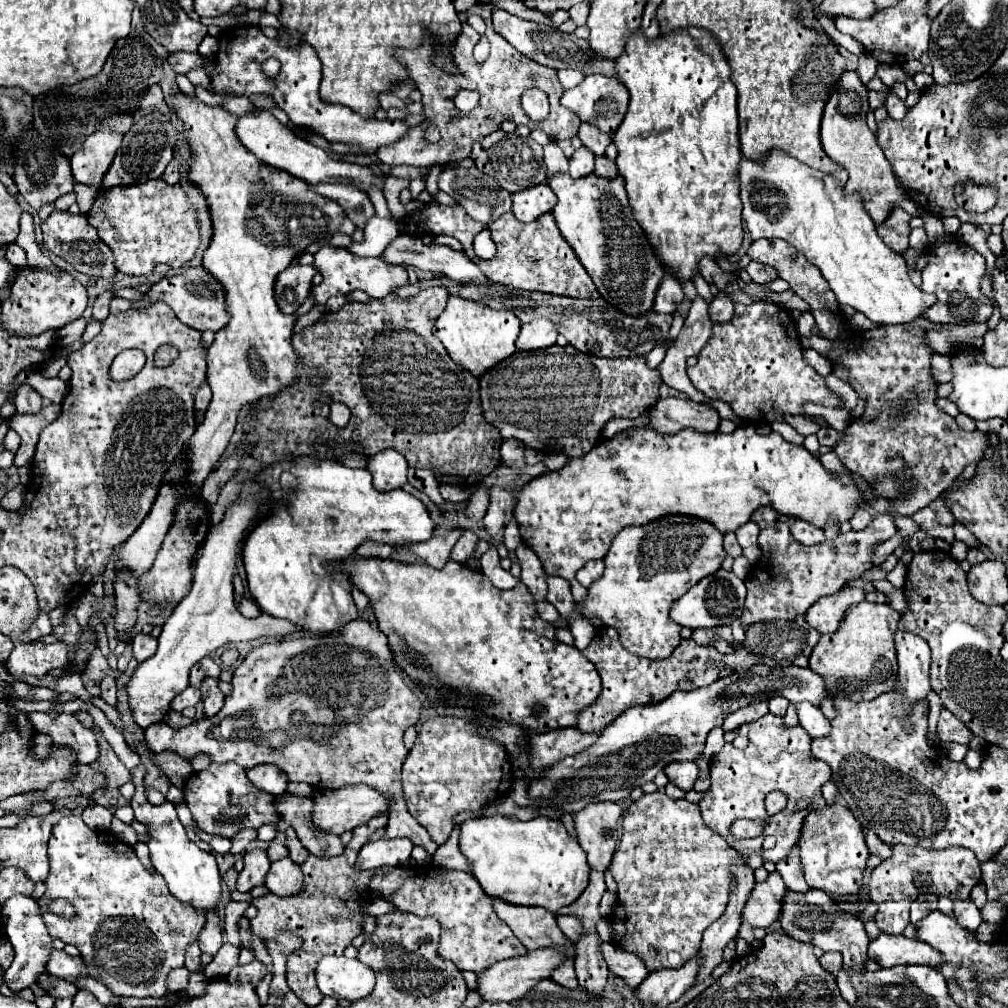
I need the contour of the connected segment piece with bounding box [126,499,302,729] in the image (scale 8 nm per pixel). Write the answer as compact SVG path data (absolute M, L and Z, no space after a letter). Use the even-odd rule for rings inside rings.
M254 499L232 503L222 519L222 523L210 529L210 535L204 543L204 553L198 559L194 585L190 593L176 605L174 613L162 627L158 637L158 651L154 657L146 659L138 665L130 681L126 683L128 703L132 711L132 719L140 729L150 727L164 719L170 709L172 699L188 687L188 673L194 663L198 663L208 653L232 641L252 641L258 637L278 637L278 635L294 635L302 631L298 625L290 625L288 619L276 619L272 615L246 619L238 613L232 595L232 575L236 573L236 555L242 549L248 527L256 517L258 503Z

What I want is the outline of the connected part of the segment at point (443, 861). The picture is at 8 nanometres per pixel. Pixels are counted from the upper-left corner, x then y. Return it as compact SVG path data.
M456 824L456 827L453 827L451 835L448 841L446 841L446 845L440 845L438 851L434 853L434 865L436 865L436 867L458 869L458 871L470 873L468 861L462 857L459 849L460 825L461 824Z

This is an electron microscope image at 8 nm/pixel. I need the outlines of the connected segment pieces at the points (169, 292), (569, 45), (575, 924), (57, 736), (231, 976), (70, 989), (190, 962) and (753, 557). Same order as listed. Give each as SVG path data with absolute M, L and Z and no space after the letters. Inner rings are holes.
M202 265L190 267L182 275L160 279L158 283L152 285L152 289L140 301L134 301L134 307L142 311L142 309L148 309L154 303L166 303L184 325L188 325L188 327L192 327L196 331L210 329L210 331L216 333L222 327L226 327L226 323L230 321L224 289L222 289L220 281L214 279Z
M496 7L494 15L492 15L492 21L494 21L494 31L498 35L502 35L520 53L524 53L526 57L530 57L532 61L536 61L540 65L554 67L554 69L578 69L584 75L600 73L600 75L606 75L606 77L614 77L614 73L616 73L616 69L614 69L616 61L608 61L604 57L598 57L590 49L590 45L588 45L586 39L562 33L560 29L546 27L546 25L540 25L540 23L534 23L534 21L522 21L516 15L510 15L510 13L506 13L500 7Z
M560 915L558 917L558 927L562 929L562 933L570 939L570 941L574 941L574 943L578 943L578 939L582 937L582 933L584 933L584 927L580 925L582 921L576 917L576 915Z
M30 713L28 721L40 733L50 735L56 745L70 747L78 763L92 763L98 759L98 743L94 739L94 733L86 729L76 719L76 715L62 713L60 717L52 719L48 713Z
M252 961L248 965L236 965L228 973L228 981L230 983L250 983L256 989L264 975L266 975L266 965L262 965L260 961Z
M48 975L48 979L52 981L52 985L50 987L46 987L46 991L48 991L48 995L52 995L52 997L74 997L76 993L78 993L78 987L74 985L74 983L68 983L68 981L64 981L64 979L58 979L58 977L54 977L54 975Z
M194 941L194 945L190 945L190 949L186 951L186 965L184 965L184 967L186 967L188 971L192 971L192 973L200 973L200 971L202 971L198 941Z
M748 521L746 525L742 525L738 531L736 531L736 537L738 537L738 543L740 547L744 549L744 557L750 561L750 563L756 563L758 557L760 557L760 549L758 549L758 533L760 529L754 527L752 521Z

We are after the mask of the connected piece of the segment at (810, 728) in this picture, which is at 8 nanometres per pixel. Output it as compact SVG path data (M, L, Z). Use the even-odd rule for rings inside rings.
M796 703L800 725L806 729L806 733L814 739L830 735L830 721L822 715L822 711L810 703Z

